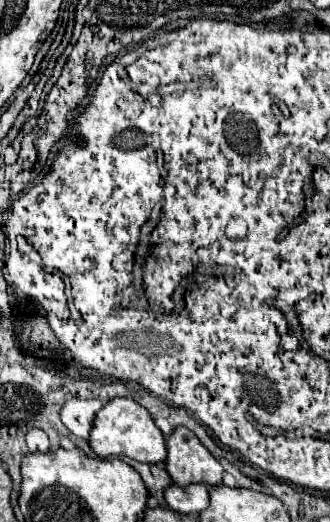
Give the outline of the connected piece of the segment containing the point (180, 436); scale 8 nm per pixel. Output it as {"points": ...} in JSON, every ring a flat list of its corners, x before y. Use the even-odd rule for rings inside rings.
{"points":[[176,427,166,439,166,449,166,471,172,483,180,487,190,483,206,483,208,487,214,487,222,481,222,465,190,429]]}

